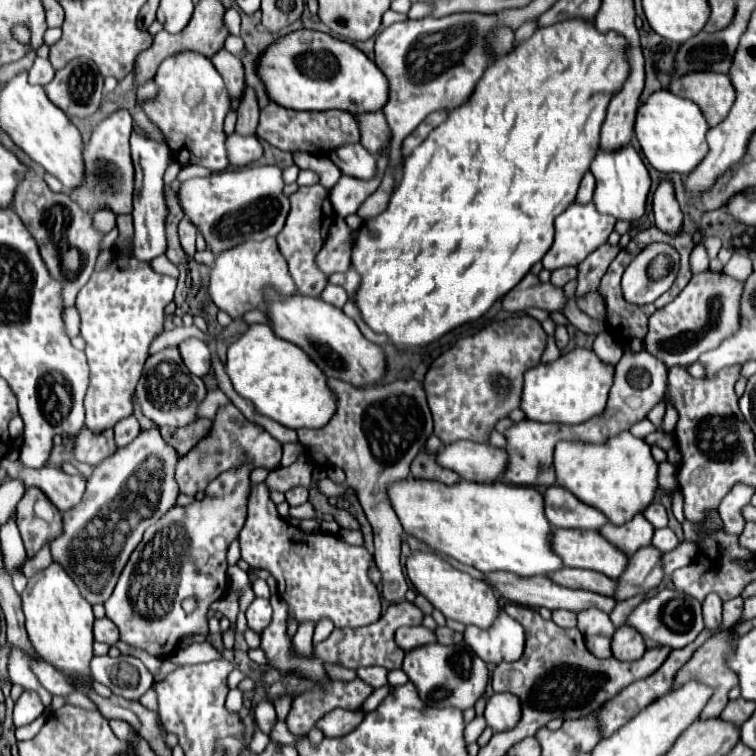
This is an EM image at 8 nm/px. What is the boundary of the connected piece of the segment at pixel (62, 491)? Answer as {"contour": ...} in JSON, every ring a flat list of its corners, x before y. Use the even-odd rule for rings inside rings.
{"contour":[[44,466,42,470,22,470,18,468,18,474,22,474,22,480,26,486,36,486,40,488,48,500,60,510,70,510,82,500,86,480,82,476,68,476,60,468,50,468]]}

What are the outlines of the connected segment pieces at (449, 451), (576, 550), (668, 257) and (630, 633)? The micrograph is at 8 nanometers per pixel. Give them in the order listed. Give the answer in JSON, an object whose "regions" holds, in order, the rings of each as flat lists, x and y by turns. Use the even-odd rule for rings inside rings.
{"regions":[[[470,440,446,444,436,456,438,466,450,468,464,480,474,482,492,482,502,476,502,470,506,468,506,452,502,448]],[[554,530,554,550,570,568,586,568,620,578,630,556,594,530]],[[664,242,646,246,624,270,622,294,624,300,636,306,652,304,662,296,680,270,680,254]],[[620,626,616,630,616,634,612,638,614,658,618,658,622,662,632,662,632,660,642,658,644,652,646,652,646,642,636,630,630,630,628,626]]]}

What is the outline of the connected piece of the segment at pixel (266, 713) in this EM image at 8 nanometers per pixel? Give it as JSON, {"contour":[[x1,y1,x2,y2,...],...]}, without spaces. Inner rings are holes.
{"contour":[[260,700,258,706,254,708,254,716,256,716,256,724,258,728,262,728,262,732,270,734,274,722,276,722,276,712,274,706,268,700]]}

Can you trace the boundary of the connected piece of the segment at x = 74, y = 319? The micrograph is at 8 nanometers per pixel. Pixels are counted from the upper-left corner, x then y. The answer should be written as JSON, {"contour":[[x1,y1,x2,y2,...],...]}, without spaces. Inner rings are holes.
{"contour":[[76,308,64,310,62,318,64,318,64,330,66,330,68,338,78,336,78,312,76,312]]}

